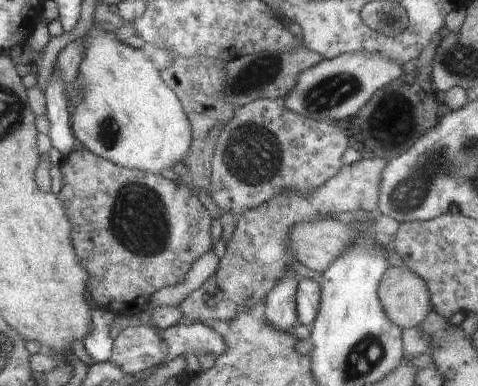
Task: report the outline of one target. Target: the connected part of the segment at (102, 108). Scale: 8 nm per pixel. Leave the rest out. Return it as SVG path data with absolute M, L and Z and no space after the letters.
M95 24L86 36L86 48L78 72L79 82L85 87L85 93L70 111L74 136L82 142L84 149L97 157L113 161L115 165L154 174L167 168L172 169L183 159L191 143L191 124L178 97L162 80L145 48L134 48L123 43L113 31L104 31Z

